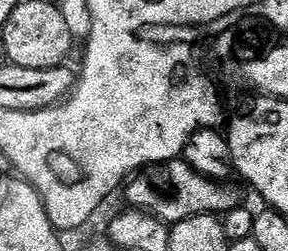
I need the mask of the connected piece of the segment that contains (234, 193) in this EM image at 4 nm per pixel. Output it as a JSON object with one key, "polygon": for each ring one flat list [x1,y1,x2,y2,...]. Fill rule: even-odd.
{"polygon":[[178,159,162,161,159,165,150,165,144,171,138,172,128,182,124,193,126,192,125,197,132,208,153,213,160,221,176,223,195,215,224,215,232,209,242,208,241,193,231,186,232,184,213,181,202,173,195,172,184,159]]}

